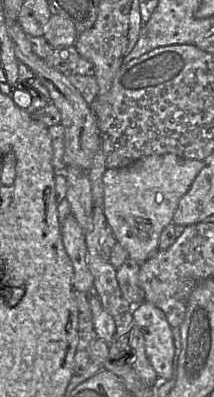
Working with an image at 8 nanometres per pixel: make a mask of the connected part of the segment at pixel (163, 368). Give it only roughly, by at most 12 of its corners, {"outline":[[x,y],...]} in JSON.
{"outline":[[135,306],[134,324],[159,381],[173,377],[175,345],[165,313]]}

